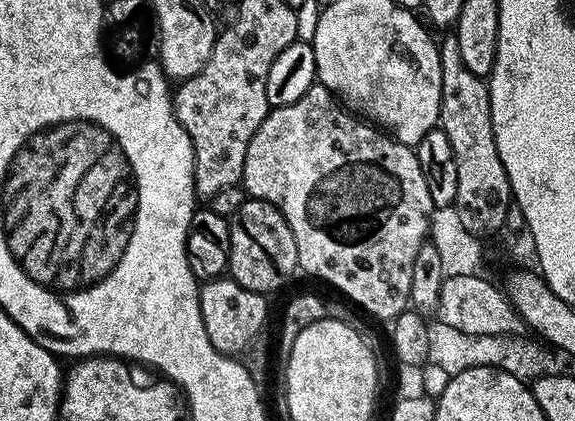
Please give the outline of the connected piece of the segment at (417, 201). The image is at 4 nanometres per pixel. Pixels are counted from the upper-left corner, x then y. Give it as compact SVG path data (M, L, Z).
M312 85L302 99L295 103L286 103L269 108L266 119L258 131L254 131L254 139L250 139L250 147L246 147L246 167L242 182L244 192L249 198L265 201L273 205L286 219L290 231L294 231L294 243L298 247L298 265L312 277L321 277L328 285L333 285L340 293L345 293L356 305L361 305L372 317L381 317L385 323L391 322L399 313L409 308L410 273L413 270L414 257L424 242L429 240L429 221L434 208L430 192L426 187L425 176L416 158L416 150L411 145L403 145L395 137L381 131L377 126L361 119L349 111L331 93L325 85Z

